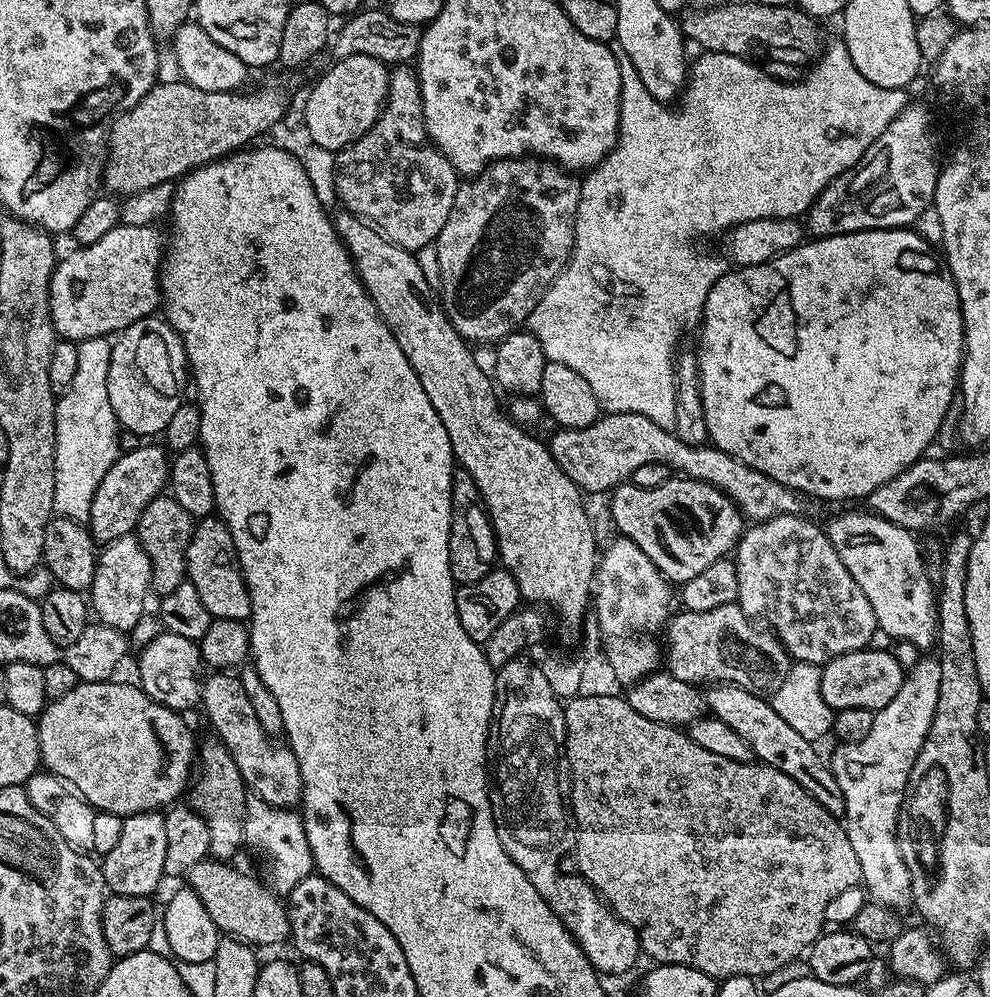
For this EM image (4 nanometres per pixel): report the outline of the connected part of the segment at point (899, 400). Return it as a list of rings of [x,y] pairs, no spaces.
[[[911,227],[894,229],[874,229],[866,232],[842,233],[840,236],[821,236],[802,242],[797,248],[791,248],[786,254],[774,258],[770,262],[761,264],[745,264],[733,267],[733,272],[717,275],[714,286],[710,286],[710,294],[706,294],[706,302],[702,309],[702,319],[700,324],[700,348],[696,352],[696,361],[700,367],[700,393],[702,394],[702,410],[706,410],[706,430],[711,447],[722,450],[738,462],[766,474],[766,478],[774,478],[774,482],[780,482],[790,490],[799,492],[805,497],[817,496],[820,500],[860,500],[863,501],[871,492],[878,490],[890,478],[902,474],[917,460],[925,455],[924,452],[936,440],[936,435],[940,432],[940,427],[944,424],[944,419],[948,416],[948,411],[952,408],[952,399],[958,396],[958,381],[960,378],[960,365],[964,362],[964,319],[960,309],[960,299],[958,298],[958,286],[952,277],[947,263],[939,255],[934,253],[933,245],[929,244],[913,230]]]

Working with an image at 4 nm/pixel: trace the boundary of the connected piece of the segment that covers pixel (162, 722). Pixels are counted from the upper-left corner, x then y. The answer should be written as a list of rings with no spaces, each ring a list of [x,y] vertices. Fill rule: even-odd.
[[[98,681],[93,684],[78,682],[70,694],[62,694],[62,698],[51,701],[45,707],[44,711],[38,717],[36,729],[38,730],[38,742],[40,743],[40,763],[47,771],[56,776],[62,777],[65,784],[71,786],[79,792],[93,808],[101,812],[109,812],[112,815],[121,817],[133,816],[139,812],[151,812],[159,809],[161,806],[171,806],[181,799],[180,796],[189,787],[190,781],[194,776],[194,765],[198,760],[198,740],[192,737],[192,732],[188,729],[188,724],[183,720],[185,718],[179,711],[160,705],[158,702],[151,700],[145,694],[143,689],[132,684],[114,684],[115,682]]]

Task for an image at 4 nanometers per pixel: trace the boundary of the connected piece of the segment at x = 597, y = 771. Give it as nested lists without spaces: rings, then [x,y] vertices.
[[[579,694],[569,699],[563,705],[563,709],[563,756],[568,760],[568,774],[572,777],[572,815],[576,822],[576,847],[570,853],[570,860],[576,863],[575,871],[600,895],[601,900],[612,909],[613,914],[618,918],[622,918],[622,922],[626,922],[636,928],[636,933],[640,939],[641,953],[645,957],[649,956],[652,962],[656,964],[681,964],[682,966],[690,966],[694,970],[702,970],[702,974],[711,976],[717,981],[725,980],[731,976],[751,976],[753,978],[768,976],[771,972],[776,972],[779,968],[786,967],[791,960],[798,959],[800,955],[803,957],[809,951],[813,941],[819,939],[821,933],[825,931],[826,921],[824,915],[826,914],[826,906],[834,898],[838,897],[838,894],[845,893],[846,890],[850,890],[851,888],[861,887],[862,866],[858,862],[858,857],[854,854],[854,846],[850,846],[848,831],[844,829],[843,823],[837,817],[831,816],[806,790],[802,790],[802,786],[798,786],[798,782],[794,782],[794,778],[790,778],[790,774],[782,774],[782,770],[774,770],[768,764],[734,761],[731,758],[722,758],[722,754],[714,754],[711,750],[702,750],[702,746],[698,746],[698,742],[691,740],[687,731],[670,724],[659,724],[650,718],[642,718],[642,714],[638,714],[638,710],[634,710],[634,706],[630,706],[623,695],[586,696],[586,694]]]

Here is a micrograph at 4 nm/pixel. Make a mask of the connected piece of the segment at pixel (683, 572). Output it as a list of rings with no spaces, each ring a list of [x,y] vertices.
[[[670,478],[653,488],[625,482],[612,489],[610,499],[615,531],[636,543],[638,550],[676,586],[683,586],[702,574],[706,566],[725,559],[746,526],[736,503],[722,490],[701,480]]]

